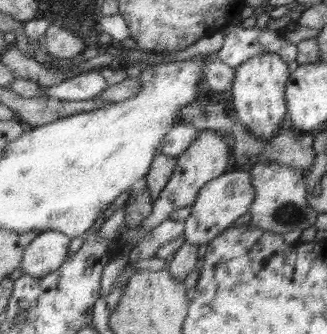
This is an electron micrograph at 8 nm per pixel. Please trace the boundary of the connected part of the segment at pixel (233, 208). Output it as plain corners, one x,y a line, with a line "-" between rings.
234,171
233,173
225,173
212,179
212,182
206,183
200,191
190,215
184,222
184,236
186,243
190,245
208,244
212,239
215,239
230,226
234,225
234,221
241,215
244,215
256,197
256,190
252,186
252,176
248,171

